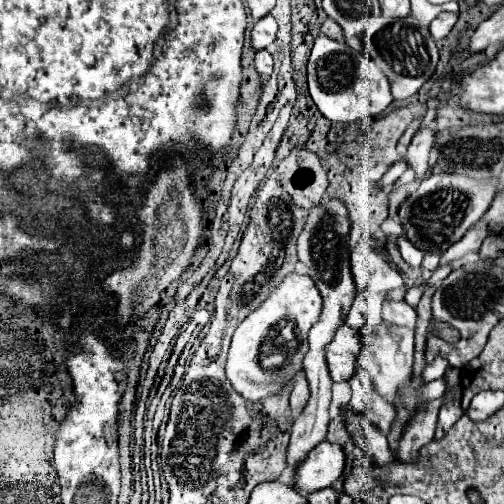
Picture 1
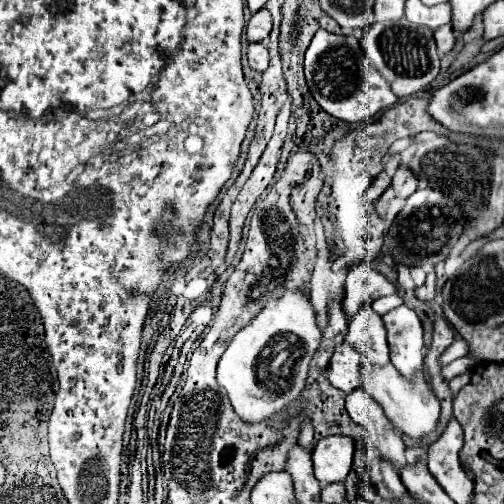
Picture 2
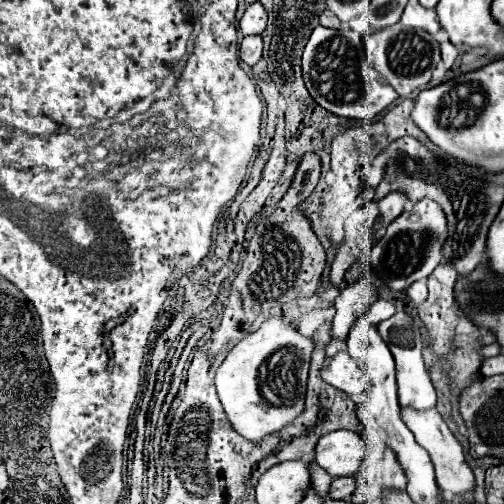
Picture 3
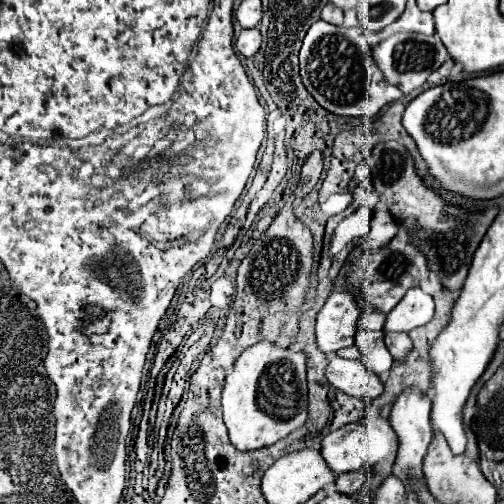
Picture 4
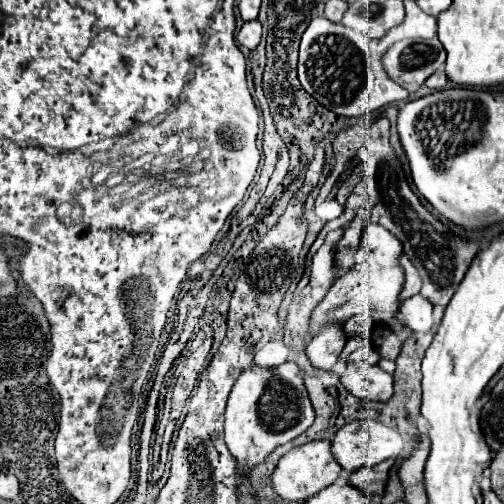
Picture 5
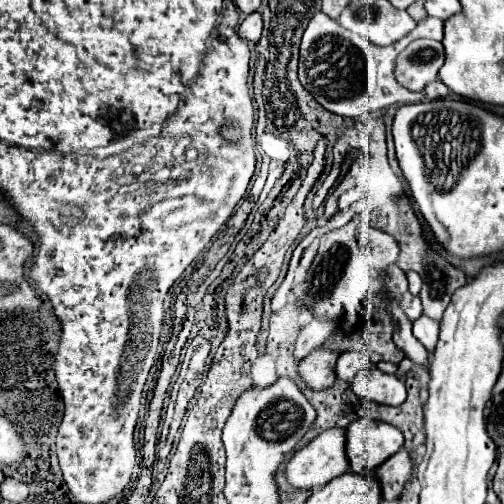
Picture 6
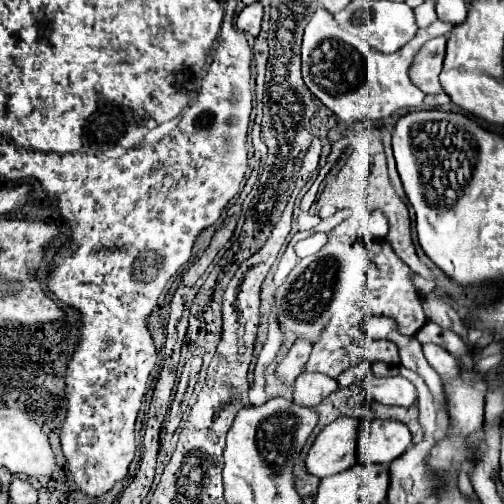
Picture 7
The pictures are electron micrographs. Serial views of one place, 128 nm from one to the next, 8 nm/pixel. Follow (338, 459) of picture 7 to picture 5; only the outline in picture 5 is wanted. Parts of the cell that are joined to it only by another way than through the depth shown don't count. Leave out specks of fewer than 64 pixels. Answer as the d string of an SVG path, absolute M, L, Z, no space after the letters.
M312 440L304 446L292 448L278 464L278 468L272 474L272 486L276 490L276 494L284 500L298 500L304 502L310 496L314 496L316 492L320 492L322 488L334 484L340 476L340 466L336 464L336 458L332 456L332 446L330 440Z

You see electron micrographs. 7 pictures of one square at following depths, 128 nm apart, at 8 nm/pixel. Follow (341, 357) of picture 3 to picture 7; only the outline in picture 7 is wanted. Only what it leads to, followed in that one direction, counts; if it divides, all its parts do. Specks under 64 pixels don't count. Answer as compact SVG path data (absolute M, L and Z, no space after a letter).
M366 376L364 390L374 400L382 404L392 404L392 406L414 406L418 400L418 392L414 384L402 376L394 376L394 378Z

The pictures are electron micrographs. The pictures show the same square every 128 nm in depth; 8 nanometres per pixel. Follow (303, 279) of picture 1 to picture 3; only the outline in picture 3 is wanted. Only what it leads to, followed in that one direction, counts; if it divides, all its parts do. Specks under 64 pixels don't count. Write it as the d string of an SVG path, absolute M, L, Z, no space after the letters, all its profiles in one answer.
M280 316L266 320L254 334L240 340L216 372L216 390L232 428L250 442L280 432L304 412L304 392L312 340L286 326Z

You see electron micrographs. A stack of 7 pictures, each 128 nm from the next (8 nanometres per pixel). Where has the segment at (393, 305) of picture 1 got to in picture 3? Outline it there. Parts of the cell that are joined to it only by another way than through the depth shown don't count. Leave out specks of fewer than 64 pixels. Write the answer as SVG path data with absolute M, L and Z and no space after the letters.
M398 310L392 318L378 324L378 332L388 344L394 360L396 360L396 384L398 384L398 400L402 408L416 408L416 410L428 410L436 406L436 392L430 382L428 370L422 360L422 336L420 330L414 326L414 320L404 312Z

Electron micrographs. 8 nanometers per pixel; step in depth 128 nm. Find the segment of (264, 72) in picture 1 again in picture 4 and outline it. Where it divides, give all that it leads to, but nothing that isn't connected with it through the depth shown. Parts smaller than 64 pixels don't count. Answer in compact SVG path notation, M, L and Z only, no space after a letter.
M246 28L240 32L240 36L236 38L236 48L248 58L254 56L260 48L260 30L258 28Z

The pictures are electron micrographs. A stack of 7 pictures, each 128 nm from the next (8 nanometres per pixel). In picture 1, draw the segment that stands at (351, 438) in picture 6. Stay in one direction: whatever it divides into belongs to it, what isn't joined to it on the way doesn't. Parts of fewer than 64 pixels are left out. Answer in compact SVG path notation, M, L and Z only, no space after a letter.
M320 442L294 472L294 488L302 494L332 486L344 472L346 454L340 444Z

